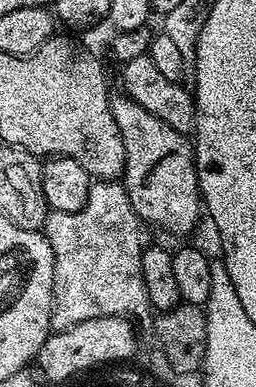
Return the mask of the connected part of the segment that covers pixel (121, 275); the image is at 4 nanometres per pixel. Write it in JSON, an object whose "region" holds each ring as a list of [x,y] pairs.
{"region":[[[95,181],[91,185],[84,208],[80,208],[80,212],[50,212],[46,216],[46,225],[44,233],[48,244],[52,248],[52,256],[54,257],[54,303],[52,304],[52,316],[50,317],[50,325],[55,331],[66,330],[70,326],[80,324],[84,320],[96,320],[104,316],[116,316],[117,318],[125,318],[129,316],[131,319],[151,317],[152,307],[146,289],[144,288],[144,280],[142,279],[142,252],[144,249],[144,241],[142,242],[142,234],[138,231],[140,221],[136,212],[129,203],[128,192],[121,181],[104,182]]]}

